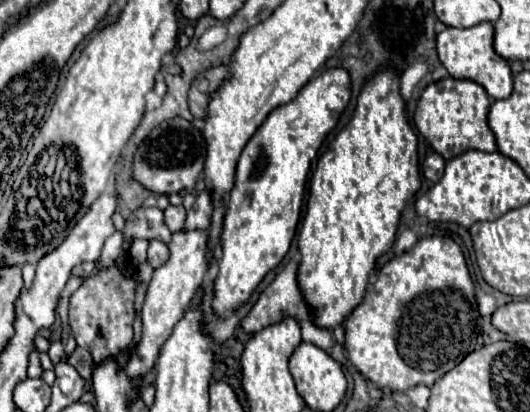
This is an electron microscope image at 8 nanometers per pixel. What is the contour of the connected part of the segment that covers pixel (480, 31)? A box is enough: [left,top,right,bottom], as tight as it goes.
[437,22,513,100]

